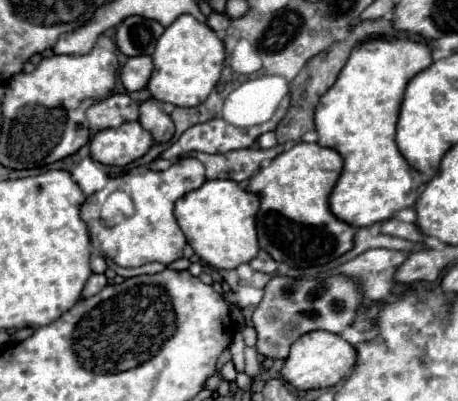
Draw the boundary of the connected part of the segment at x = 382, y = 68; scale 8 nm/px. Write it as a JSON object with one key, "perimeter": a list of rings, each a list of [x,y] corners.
{"perimeter":[[[370,38],[354,46],[346,66],[342,68],[334,86],[320,98],[316,106],[316,132],[320,136],[318,144],[336,150],[344,158],[344,170],[330,194],[330,210],[350,222],[354,228],[370,226],[374,222],[384,222],[392,218],[398,210],[414,206],[420,188],[420,174],[402,158],[396,140],[394,126],[398,122],[398,106],[410,78],[432,64],[432,50],[426,42],[412,42],[400,38]]]}

